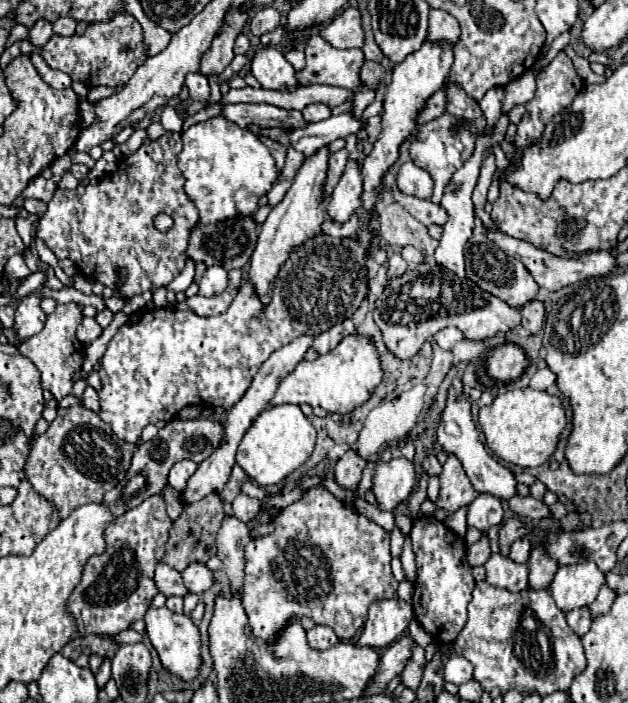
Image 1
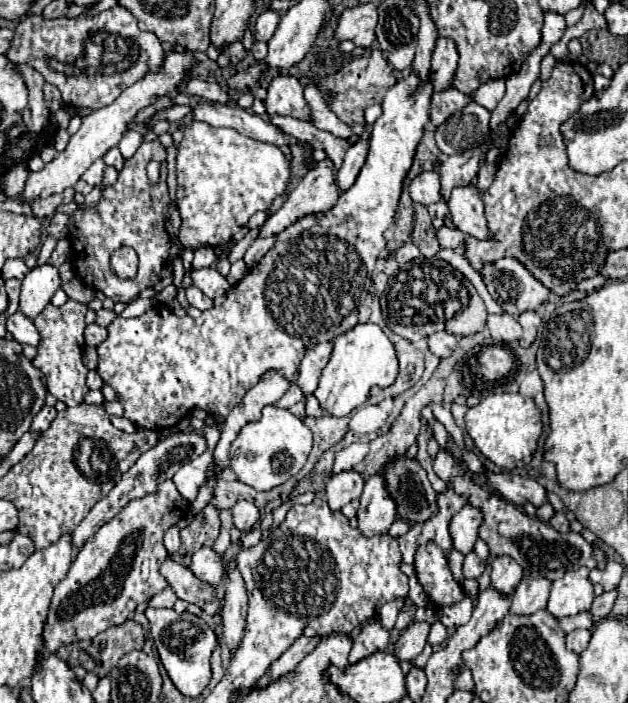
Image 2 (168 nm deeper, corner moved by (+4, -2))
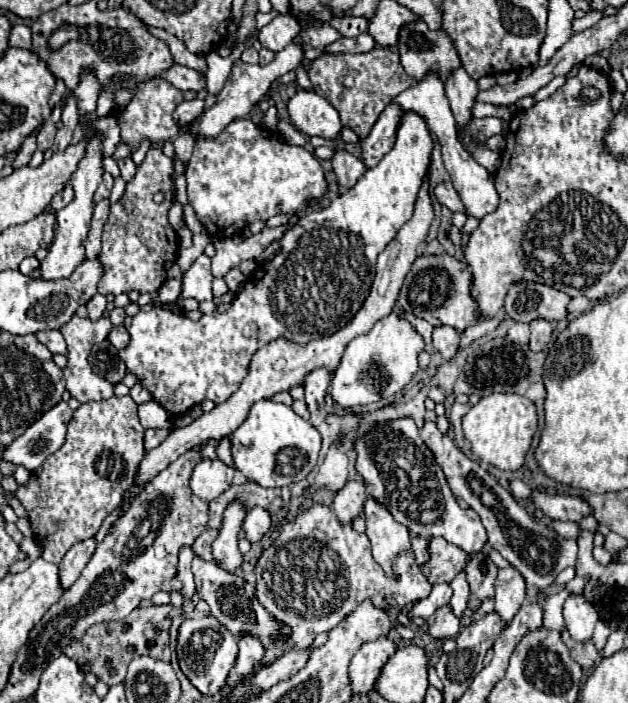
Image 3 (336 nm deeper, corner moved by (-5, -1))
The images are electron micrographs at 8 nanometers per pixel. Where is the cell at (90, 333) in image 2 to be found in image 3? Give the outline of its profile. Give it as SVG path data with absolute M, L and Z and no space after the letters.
M115 326L111 330L111 334L109 334L109 340L111 340L111 344L115 348L119 348L119 350L125 348L129 344L129 332L127 332L127 328L125 326Z

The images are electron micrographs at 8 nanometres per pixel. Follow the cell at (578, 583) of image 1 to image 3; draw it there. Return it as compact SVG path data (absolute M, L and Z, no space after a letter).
M569 596L565 600L563 614L565 614L565 628L569 630L575 642L591 640L593 628L599 620L597 606L591 600L587 600L585 596Z

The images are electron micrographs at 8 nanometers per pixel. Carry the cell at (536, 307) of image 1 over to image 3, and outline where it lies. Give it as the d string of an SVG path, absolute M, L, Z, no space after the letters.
M539 318L539 320L533 320L529 326L531 326L531 342L529 342L529 348L533 352L541 352L549 344L549 340L551 340L553 324Z

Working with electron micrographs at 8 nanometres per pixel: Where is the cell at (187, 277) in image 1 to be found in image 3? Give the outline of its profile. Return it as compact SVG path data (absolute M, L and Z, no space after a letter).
M239 118L213 140L201 140L193 148L187 176L187 198L199 222L211 236L237 236L255 220L277 214L301 214L307 202L321 202L327 180L319 160L305 148L291 146L263 126Z

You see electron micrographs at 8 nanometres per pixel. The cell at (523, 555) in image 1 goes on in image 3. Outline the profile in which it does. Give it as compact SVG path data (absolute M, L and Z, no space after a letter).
M505 568L499 570L495 582L495 614L499 614L501 624L507 626L525 600L525 580L519 570Z

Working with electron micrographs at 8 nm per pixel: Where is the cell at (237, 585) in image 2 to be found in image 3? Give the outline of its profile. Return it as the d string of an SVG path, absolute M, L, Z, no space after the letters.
M253 636L239 638L239 656L235 664L237 678L245 678L245 674L249 674L249 670L253 670L257 662L261 662L261 658L265 658L265 648L257 638Z

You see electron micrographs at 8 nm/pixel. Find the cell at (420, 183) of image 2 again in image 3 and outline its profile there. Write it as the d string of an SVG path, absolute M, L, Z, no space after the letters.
M451 182L439 184L439 186L435 188L435 196L437 196L437 200L439 200L443 206L447 206L449 210L453 210L453 212L465 212L465 206L463 206L463 202L461 202L461 196L457 194L457 190L453 188Z

